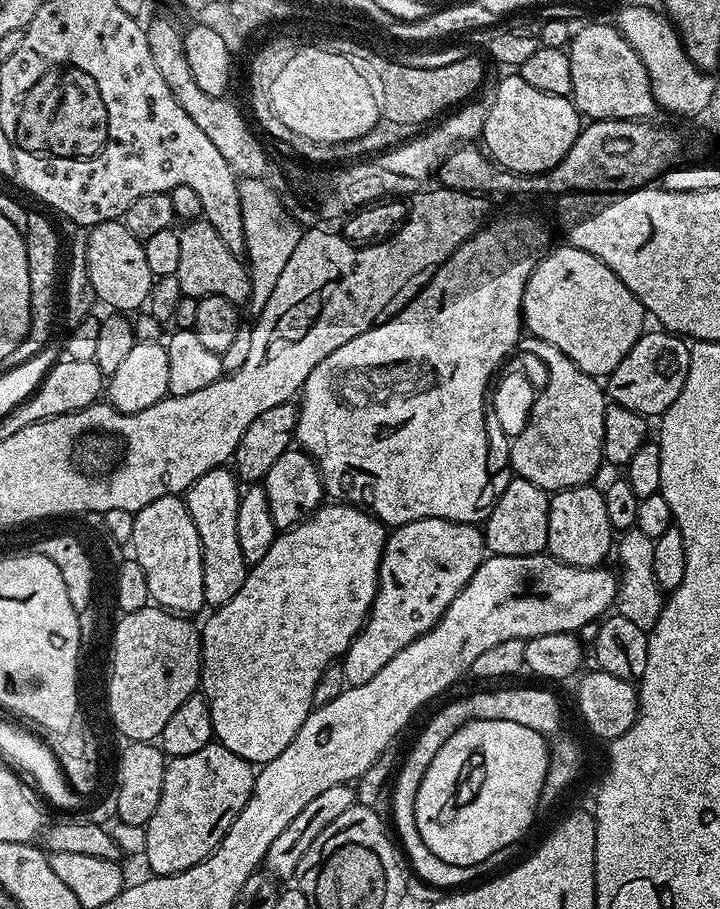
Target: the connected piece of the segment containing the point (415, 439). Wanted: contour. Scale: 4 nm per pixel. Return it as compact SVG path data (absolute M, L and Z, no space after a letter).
M512 212L509 216L498 217L497 220L496 217L489 219L483 228L477 230L462 246L458 246L458 250L454 250L454 254L445 264L427 277L428 285L397 316L389 315L383 322L377 322L362 334L358 334L358 338L350 338L346 346L338 346L334 354L326 354L326 358L322 358L322 362L318 362L314 370L310 370L310 378L306 378L298 393L294 440L320 467L324 491L333 501L363 508L385 526L399 526L426 518L474 525L487 520L494 502L500 496L502 480L500 476L492 476L486 470L488 438L483 416L484 397L494 377L501 371L500 363L506 358L508 360L517 351L522 339L522 294L534 266L549 247L547 244L548 232L544 229L543 222L527 216L524 212Z

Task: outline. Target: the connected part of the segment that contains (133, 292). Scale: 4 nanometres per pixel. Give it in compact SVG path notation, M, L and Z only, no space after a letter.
M108 220L105 224L95 225L88 234L86 258L90 286L94 286L94 294L101 305L105 304L108 310L120 314L132 314L147 305L154 277L150 265L146 263L143 243L126 230L123 222Z

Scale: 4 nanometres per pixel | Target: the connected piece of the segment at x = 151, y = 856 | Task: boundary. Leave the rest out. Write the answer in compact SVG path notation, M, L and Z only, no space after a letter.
M219 742L202 746L202 750L194 754L171 757L164 769L158 810L154 810L143 829L147 871L169 876L205 860L222 842L226 830L230 830L232 823L240 817L255 781L253 765L226 750Z

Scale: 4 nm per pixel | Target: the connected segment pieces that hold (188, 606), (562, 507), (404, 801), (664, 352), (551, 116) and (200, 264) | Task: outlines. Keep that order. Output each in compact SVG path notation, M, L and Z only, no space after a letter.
M179 495L158 498L158 502L150 502L150 506L135 513L131 548L131 555L142 566L142 574L146 574L149 597L159 607L177 614L193 614L205 607L202 546L194 518L190 518L187 503Z
M591 483L551 493L548 501L547 555L575 568L599 568L614 548L614 529L606 515L604 493Z
M436 728L436 736L428 736L428 740L413 739L409 744L408 753L405 754L400 768L398 764L394 772L394 779L391 781L392 814L390 828L402 849L403 859L406 861L407 867L411 871L413 868L426 883L433 884L436 888L444 888L440 890L456 890L461 886L471 885L481 879L481 869L479 867L450 866L450 862L444 862L436 854L432 854L426 848L426 844L422 842L422 836L418 834L418 826L414 816L415 798L417 798L418 788L422 786L426 766L430 766L430 762L434 760L434 754L438 754L438 750L442 750L442 746L446 746L446 728Z
M645 331L638 342L630 346L630 354L626 354L626 358L622 358L622 362L618 362L606 378L607 399L645 418L659 418L670 406L674 406L674 398L678 398L678 394L682 394L682 386L686 386L692 353L685 337L675 332L655 331Z
M512 74L490 96L482 144L487 155L501 168L521 174L539 174L548 172L566 158L581 127L582 117L569 97L542 94L519 74Z
M203 218L189 220L179 229L179 233L180 252L175 276L185 296L217 296L237 306L247 305L252 297L252 275L248 272L247 263L232 252L226 242L222 242L212 223Z

